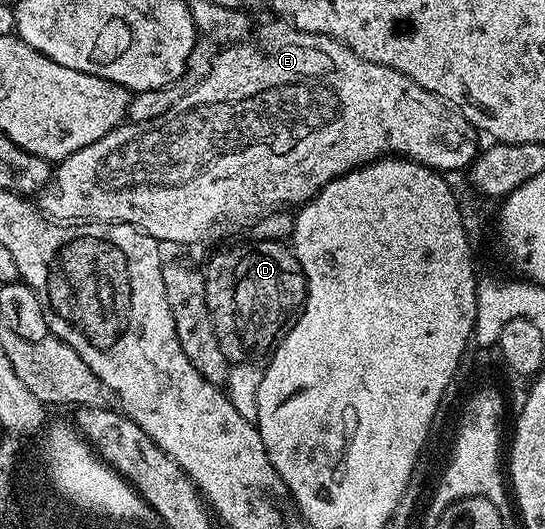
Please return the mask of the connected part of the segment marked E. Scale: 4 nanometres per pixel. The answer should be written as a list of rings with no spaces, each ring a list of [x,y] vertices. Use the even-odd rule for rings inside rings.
[[[279,18],[272,21],[272,24],[263,24],[260,28],[258,25],[247,39],[236,44],[228,44],[222,50],[216,51],[215,61],[207,77],[196,88],[184,92],[180,100],[173,102],[173,106],[165,110],[165,114],[140,124],[124,122],[109,134],[105,134],[105,138],[97,138],[97,142],[58,161],[54,165],[51,179],[48,180],[42,192],[38,193],[39,211],[56,222],[131,224],[164,245],[195,244],[198,240],[213,235],[214,232],[227,232],[230,228],[239,228],[247,223],[250,225],[272,210],[291,206],[287,204],[302,205],[312,196],[317,195],[335,177],[343,176],[346,172],[360,168],[363,164],[370,164],[371,161],[386,157],[388,154],[415,160],[418,164],[434,168],[436,172],[444,174],[452,174],[451,172],[457,171],[458,168],[466,169],[475,159],[481,148],[480,137],[473,125],[446,100],[417,86],[413,78],[389,66],[381,66],[377,62],[369,62],[361,58],[340,40],[335,40],[331,36],[322,36],[319,33],[306,32]]]

